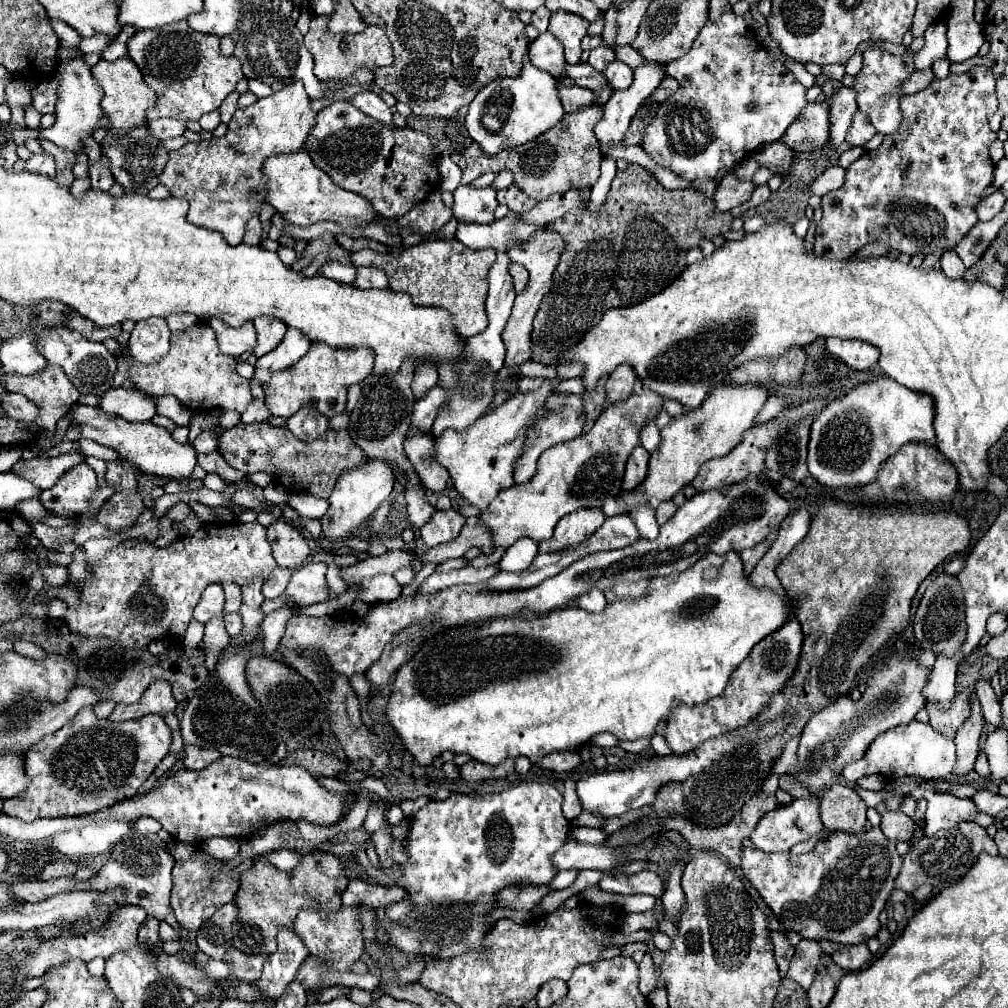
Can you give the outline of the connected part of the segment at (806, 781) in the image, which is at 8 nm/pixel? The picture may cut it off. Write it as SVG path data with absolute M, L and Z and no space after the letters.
M894 654L886 664L876 664L866 682L866 692L858 702L850 702L848 696L840 696L832 706L810 718L798 744L798 770L790 776L814 794L826 790L828 784L842 774L848 762L864 756L868 744L878 734L914 720L916 712L924 708L922 688L928 682L928 676L930 672L918 662L900 658L898 654Z

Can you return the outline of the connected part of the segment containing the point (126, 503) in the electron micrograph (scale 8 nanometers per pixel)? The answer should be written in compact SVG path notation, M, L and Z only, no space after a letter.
M116 492L104 502L96 520L112 530L120 530L120 528L136 524L142 510L144 510L144 504L136 492L134 494Z

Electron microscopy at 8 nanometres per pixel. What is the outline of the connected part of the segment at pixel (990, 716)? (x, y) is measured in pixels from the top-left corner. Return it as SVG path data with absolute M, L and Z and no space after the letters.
M980 678L976 682L976 696L982 704L982 712L984 712L984 720L988 724L992 724L994 728L1000 726L1000 700L996 696L996 692L992 690L990 682L986 678Z

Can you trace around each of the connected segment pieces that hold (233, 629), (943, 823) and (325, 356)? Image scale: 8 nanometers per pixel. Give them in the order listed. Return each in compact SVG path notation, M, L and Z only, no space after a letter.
M224 614L224 624L230 636L238 636L242 632L242 618L240 614Z
M917 786L910 795L917 801L920 798L927 800L928 808L926 808L926 822L924 822L924 836L932 836L936 834L938 830L948 830L964 820L972 820L980 810L976 808L974 800L972 798L958 798L958 796L952 796L949 793L939 793L930 790L926 790L921 786Z
M314 342L292 368L284 372L276 372L270 376L268 384L264 384L266 392L266 406L272 414L290 418L300 408L316 408L324 412L328 418L342 414L346 410L346 396L348 388L360 380L364 380L374 366L374 352L370 348L350 348L350 350L336 350L328 344Z

